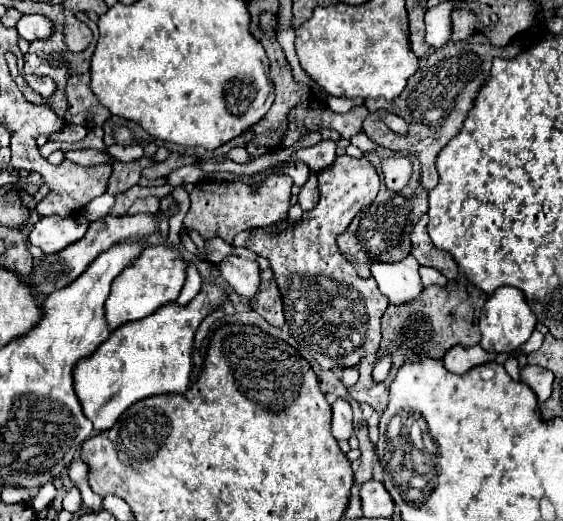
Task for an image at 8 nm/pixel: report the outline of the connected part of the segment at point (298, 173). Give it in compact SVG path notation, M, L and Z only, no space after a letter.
M290 164L290 168L286 168L284 174L288 174L294 180L294 184L304 186L310 176L310 168L306 168L306 164Z

